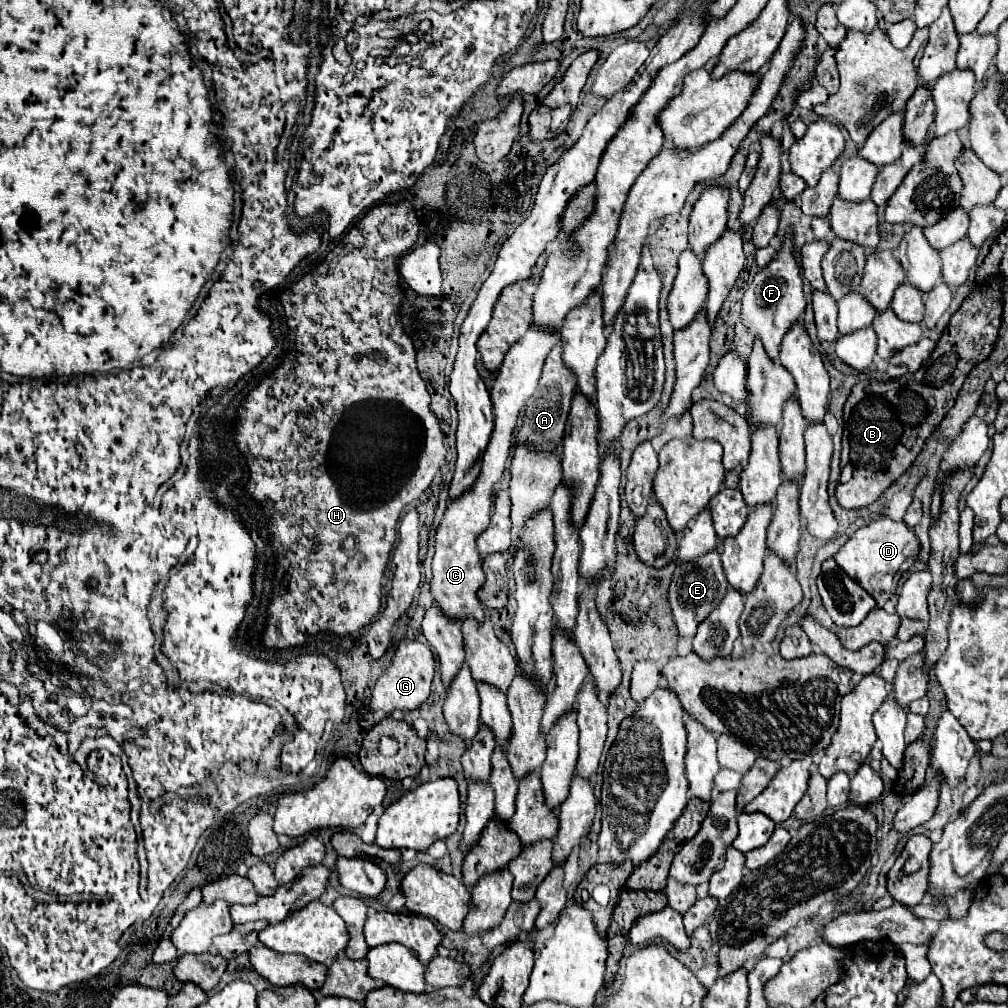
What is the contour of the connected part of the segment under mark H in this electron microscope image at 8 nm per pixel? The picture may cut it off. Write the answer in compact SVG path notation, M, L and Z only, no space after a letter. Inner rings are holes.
M401 200L397 204L375 206L339 240L339 244L325 256L323 262L319 262L309 274L305 274L299 282L295 282L293 288L287 292L287 296L281 296L281 304L285 308L287 326L291 328L293 336L295 336L297 348L296 378L293 376L295 364L289 360L289 356L285 356L281 366L269 378L263 378L259 382L259 386L249 392L247 402L243 402L237 410L237 418L235 418L235 424L231 428L231 438L237 444L239 452L243 454L245 462L249 464L249 468L253 468L249 482L243 488L243 492L255 504L265 504L265 514L269 520L267 530L271 534L269 542L271 542L275 560L279 564L277 594L269 602L267 622L265 622L265 630L261 634L261 644L267 648L303 646L309 636L315 636L321 632L331 632L335 636L347 636L347 634L355 634L355 632L363 630L367 624L373 622L373 618L381 606L381 600L379 600L381 578L383 578L389 557L390 562L394 549L399 544L399 522L405 516L405 514L401 516L401 512L407 504L411 504L415 498L419 498L431 486L433 476L439 472L439 466L445 460L447 450L443 446L443 432L441 432L437 416L429 408L431 400L429 400L427 386L425 386L423 378L419 376L419 370L415 364L415 348L413 348L411 338L403 330L403 322L401 322L401 314L399 314L399 310L405 302L405 294L401 288L401 276L399 276L399 260L401 260L401 256L409 254L409 250L413 248L413 244L417 240L417 232L419 232L419 222L417 222L417 216L415 216L411 202ZM291 414L293 416L295 414L311 414L315 418L315 430L309 436L291 436ZM323 476L329 476L329 486L321 486Z

